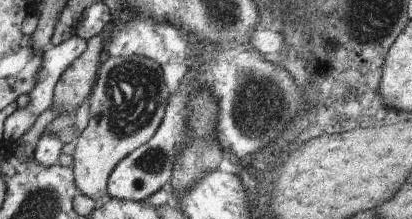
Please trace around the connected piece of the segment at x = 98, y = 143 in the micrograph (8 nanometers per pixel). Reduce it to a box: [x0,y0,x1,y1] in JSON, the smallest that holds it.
[72,55,170,202]

